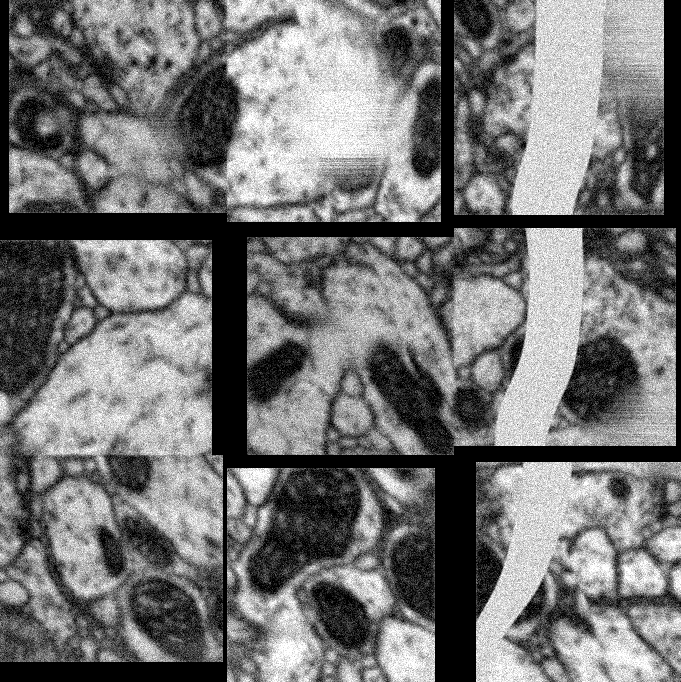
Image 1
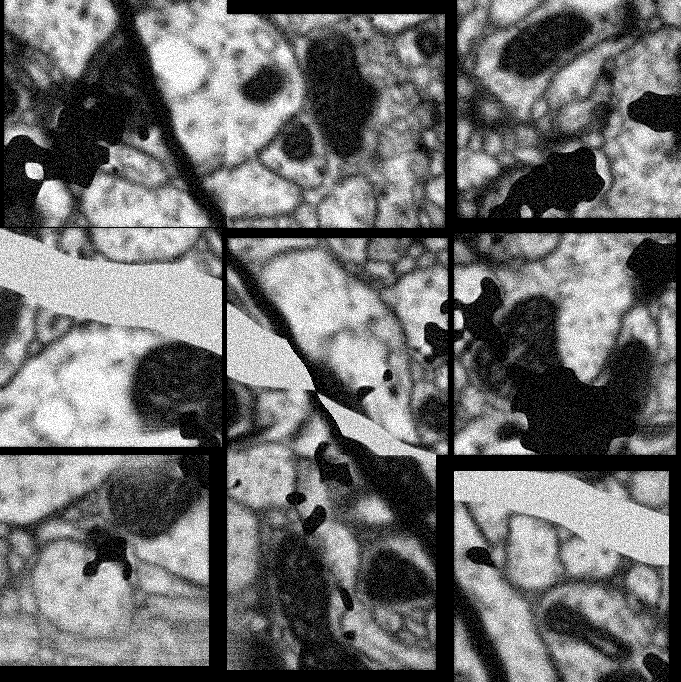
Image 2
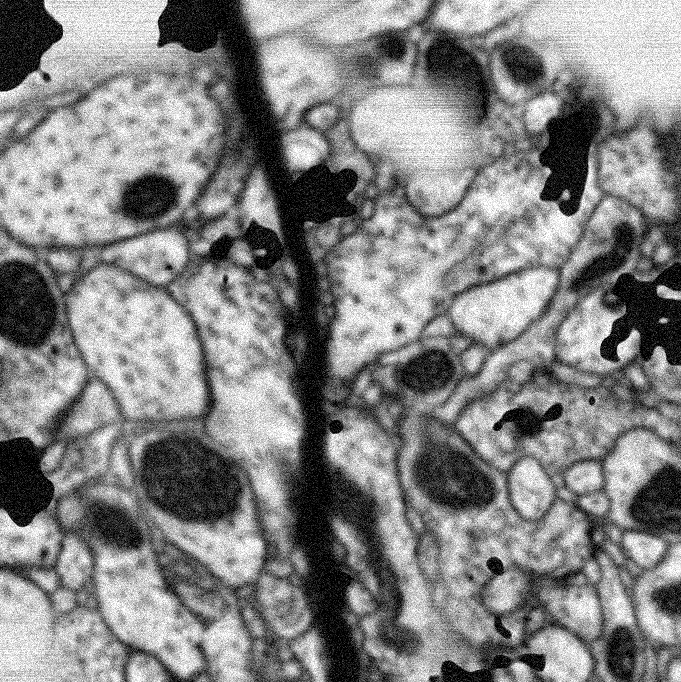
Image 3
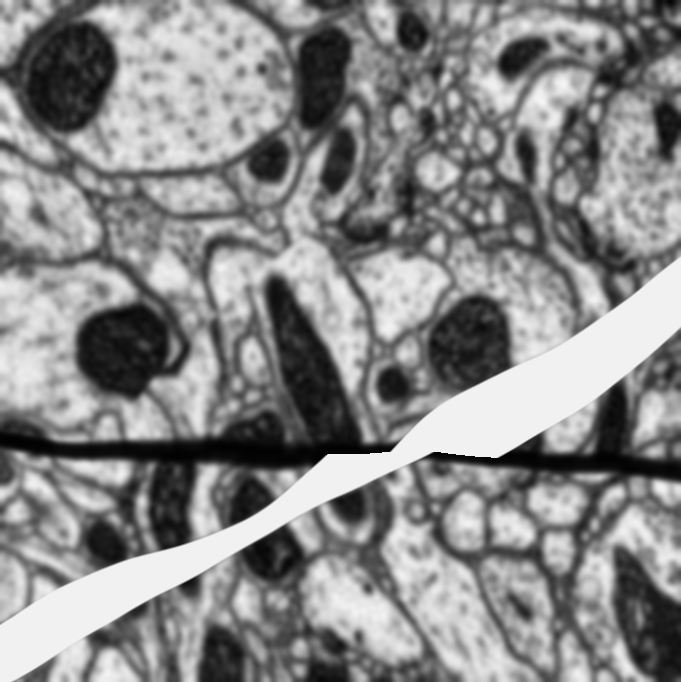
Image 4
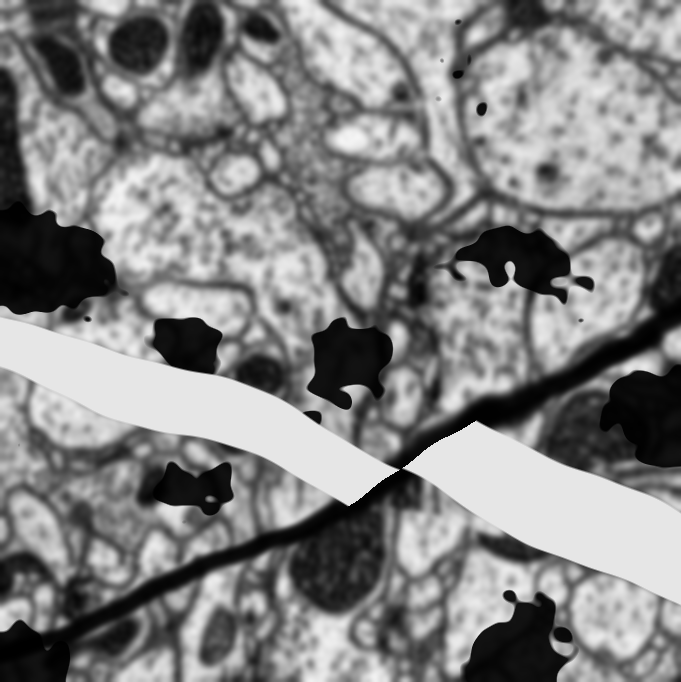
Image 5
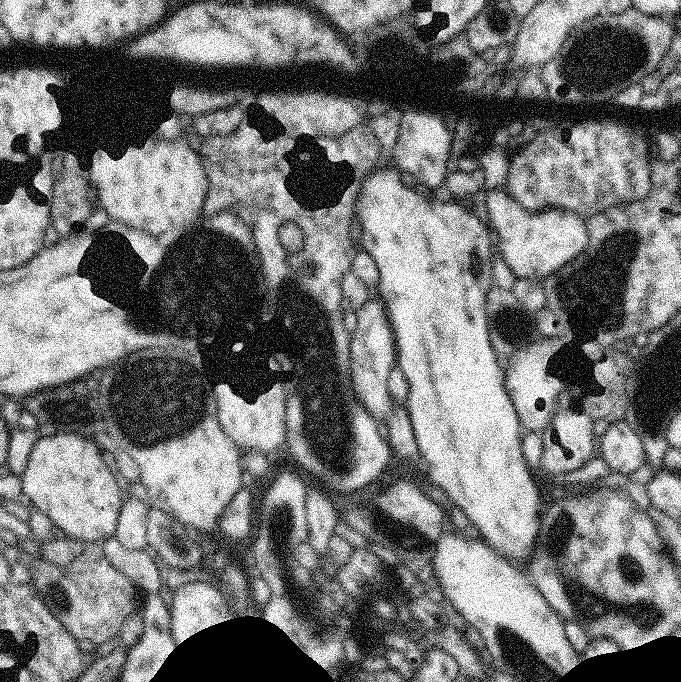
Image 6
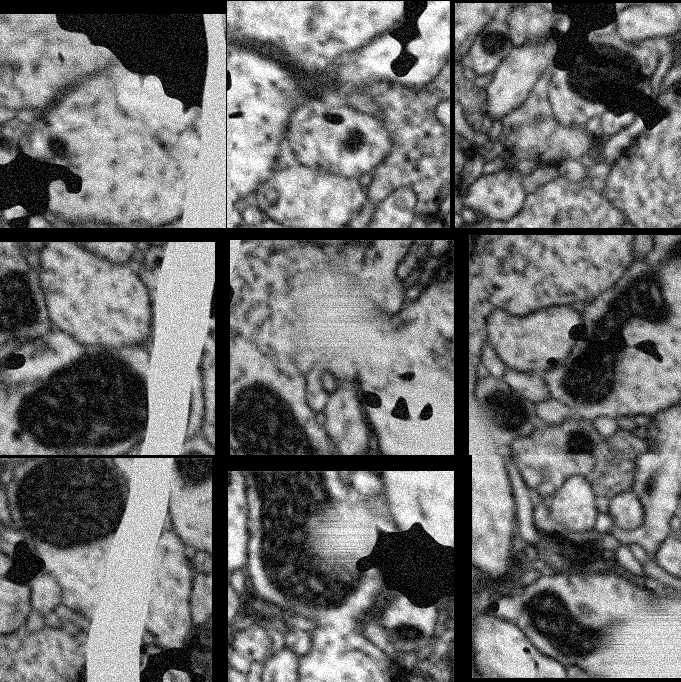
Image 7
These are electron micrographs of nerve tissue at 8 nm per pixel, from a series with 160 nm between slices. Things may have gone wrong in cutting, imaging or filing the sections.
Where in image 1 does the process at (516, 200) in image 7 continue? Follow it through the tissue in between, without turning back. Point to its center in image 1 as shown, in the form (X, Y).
(483, 199)

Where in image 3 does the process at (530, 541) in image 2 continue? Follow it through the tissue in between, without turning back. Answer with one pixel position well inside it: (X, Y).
(530, 490)

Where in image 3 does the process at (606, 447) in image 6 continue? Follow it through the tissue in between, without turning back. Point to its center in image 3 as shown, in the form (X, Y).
(583, 479)

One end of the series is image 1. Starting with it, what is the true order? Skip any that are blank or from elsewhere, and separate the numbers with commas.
1, 4, 2, 6, 7, 5, 3

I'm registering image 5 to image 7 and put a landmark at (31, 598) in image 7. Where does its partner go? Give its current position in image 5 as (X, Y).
(562, 610)

